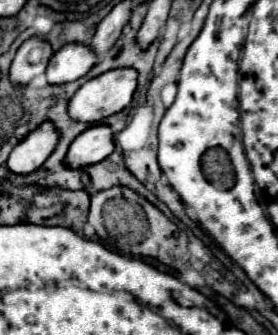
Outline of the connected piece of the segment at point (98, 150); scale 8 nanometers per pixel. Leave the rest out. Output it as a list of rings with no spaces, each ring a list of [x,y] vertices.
[[[92,125],[72,141],[66,161],[70,167],[84,167],[84,165],[92,165],[106,159],[112,151],[114,151],[112,127]]]

